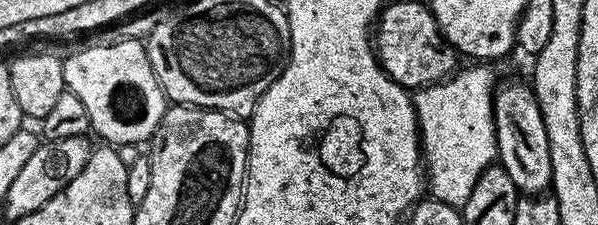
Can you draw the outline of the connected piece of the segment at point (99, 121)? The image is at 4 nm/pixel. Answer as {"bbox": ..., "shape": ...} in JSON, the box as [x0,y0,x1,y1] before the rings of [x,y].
{"bbox":[63,40,166,146],"shape":[[[123,40],[106,46],[81,48],[81,52],[63,57],[64,82],[67,91],[78,94],[79,100],[85,104],[86,114],[90,114],[91,131],[97,132],[104,139],[101,141],[112,146],[140,144],[143,140],[144,143],[151,141],[152,135],[156,133],[156,128],[165,114],[166,97],[150,66],[147,47],[138,40]]]}

